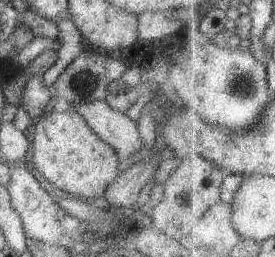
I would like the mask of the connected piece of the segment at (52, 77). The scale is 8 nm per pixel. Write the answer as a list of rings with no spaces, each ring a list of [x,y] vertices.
[[[69,17],[59,20],[55,25],[59,32],[59,39],[62,40],[62,45],[57,51],[58,57],[55,63],[41,75],[41,83],[49,90],[60,73],[84,50],[85,46],[80,33]]]

